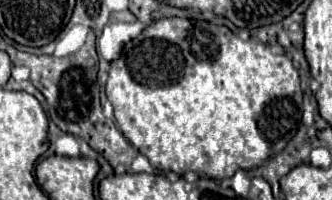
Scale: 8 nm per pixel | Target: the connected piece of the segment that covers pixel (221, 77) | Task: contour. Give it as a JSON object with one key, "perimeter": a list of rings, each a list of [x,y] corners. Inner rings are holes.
{"perimeter":[[[180,17],[172,19],[160,19],[152,25],[148,25],[132,43],[124,45],[124,51],[120,59],[110,63],[110,73],[108,73],[108,83],[106,83],[106,97],[114,107],[114,119],[122,131],[122,135],[144,155],[148,157],[150,165],[156,171],[174,171],[178,175],[184,175],[186,171],[194,173],[204,173],[210,179],[222,181],[226,177],[232,177],[238,169],[254,169],[260,167],[272,153],[280,153],[288,141],[296,135],[300,127],[300,117],[302,117],[302,89],[300,89],[300,77],[298,71],[294,69],[290,57],[272,53],[270,47],[266,47],[260,41],[242,41],[236,37],[228,27],[218,27],[206,21],[188,21]]]}

